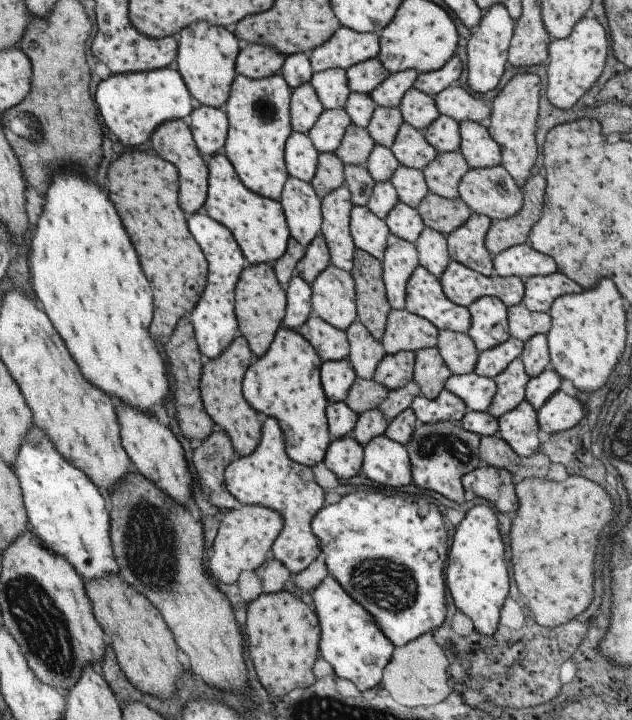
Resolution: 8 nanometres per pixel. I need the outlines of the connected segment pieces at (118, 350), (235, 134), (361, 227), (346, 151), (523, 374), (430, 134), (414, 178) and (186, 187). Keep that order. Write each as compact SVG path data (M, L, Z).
M60 169L58 173L55 173L54 180L46 192L46 208L44 208L44 214L40 216L38 224L36 224L36 234L34 234L34 240L32 240L32 254L30 254L30 268L34 266L34 276L32 276L32 286L36 290L36 296L38 300L42 302L44 306L44 312L48 314L48 318L52 320L54 328L58 330L58 334L64 338L68 350L72 352L74 360L78 360L78 366L82 370L82 376L86 376L86 380L94 386L98 386L102 392L110 394L110 396L116 396L120 402L128 404L128 406L134 407L141 413L154 414L154 406L160 404L164 406L166 402L166 396L170 392L170 386L168 385L168 377L166 377L166 364L160 355L160 352L156 350L156 344L154 340L150 338L150 322L152 322L152 290L150 290L150 284L138 264L138 256L134 252L134 246L132 242L128 240L128 234L122 226L122 220L118 216L118 212L114 210L112 202L108 200L108 196L94 184L90 182L90 176L84 175L82 172L74 169Z
M280 72L261 79L237 74L223 107L229 127L222 152L234 166L244 186L274 200L279 200L290 175L285 165L285 144L293 131L290 114L291 91L292 88Z
M353 205L349 225L357 248L381 261L391 233L386 221L378 218L367 206Z
M351 123L335 153L344 165L364 165L376 145L367 129Z
M521 357L515 358L498 376L495 376L496 394L487 411L498 418L505 412L514 410L525 400L526 385L530 379Z
M440 115L424 130L426 140L437 152L458 151L461 145L459 122L448 115Z
M400 165L390 181L396 189L399 200L415 209L430 192L424 173L420 169Z
M183 119L169 120L160 124L151 134L152 147L157 155L164 160L175 164L179 170L179 205L186 215L192 215L202 211L207 199L207 188L209 185L209 168L207 159L202 156L196 146L192 131Z

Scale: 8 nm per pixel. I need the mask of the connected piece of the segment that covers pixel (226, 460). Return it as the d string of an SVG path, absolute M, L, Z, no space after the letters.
M218 428L203 440L201 446L193 450L198 482L208 500L219 508L233 509L242 506L225 485L226 467L238 457L231 438Z

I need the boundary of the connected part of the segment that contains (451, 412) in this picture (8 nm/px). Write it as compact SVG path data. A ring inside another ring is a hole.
M446 387L432 400L422 394L418 395L410 407L416 413L418 422L424 424L440 421L452 421L458 424L468 411L464 400Z

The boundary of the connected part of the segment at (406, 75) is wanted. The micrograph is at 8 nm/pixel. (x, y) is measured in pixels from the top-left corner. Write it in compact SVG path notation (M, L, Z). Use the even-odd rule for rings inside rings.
M408 69L392 73L384 79L369 95L377 106L399 107L402 97L414 86L420 72Z

